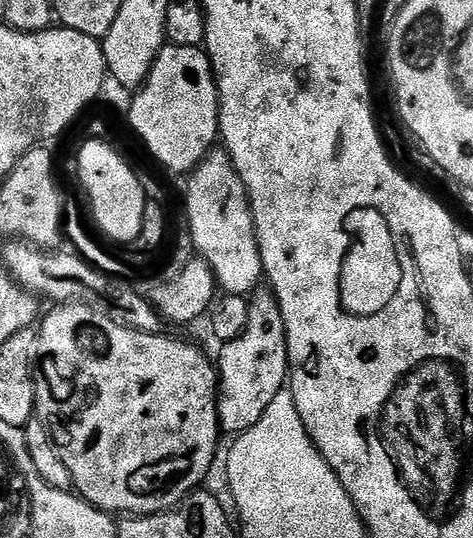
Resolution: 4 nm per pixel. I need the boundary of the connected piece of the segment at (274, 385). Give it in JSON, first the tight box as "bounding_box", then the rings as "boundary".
{"bounding_box":[216,291,288,434],"boundary":[[[253,291],[248,300],[248,317],[242,334],[219,349],[216,412],[225,433],[239,434],[254,426],[266,414],[266,406],[274,402],[274,394],[285,391],[288,383],[288,343],[282,312],[271,291],[260,291]]]}

